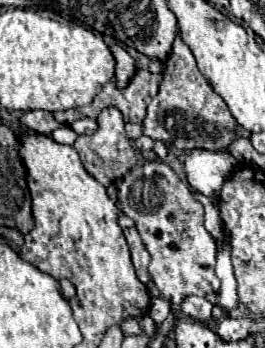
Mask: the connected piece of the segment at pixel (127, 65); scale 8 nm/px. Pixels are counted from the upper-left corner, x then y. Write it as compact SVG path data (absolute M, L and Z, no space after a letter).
M114 44L110 50L112 50L114 58L116 58L116 78L114 78L114 84L118 88L126 88L130 78L136 72L136 60L118 44Z

